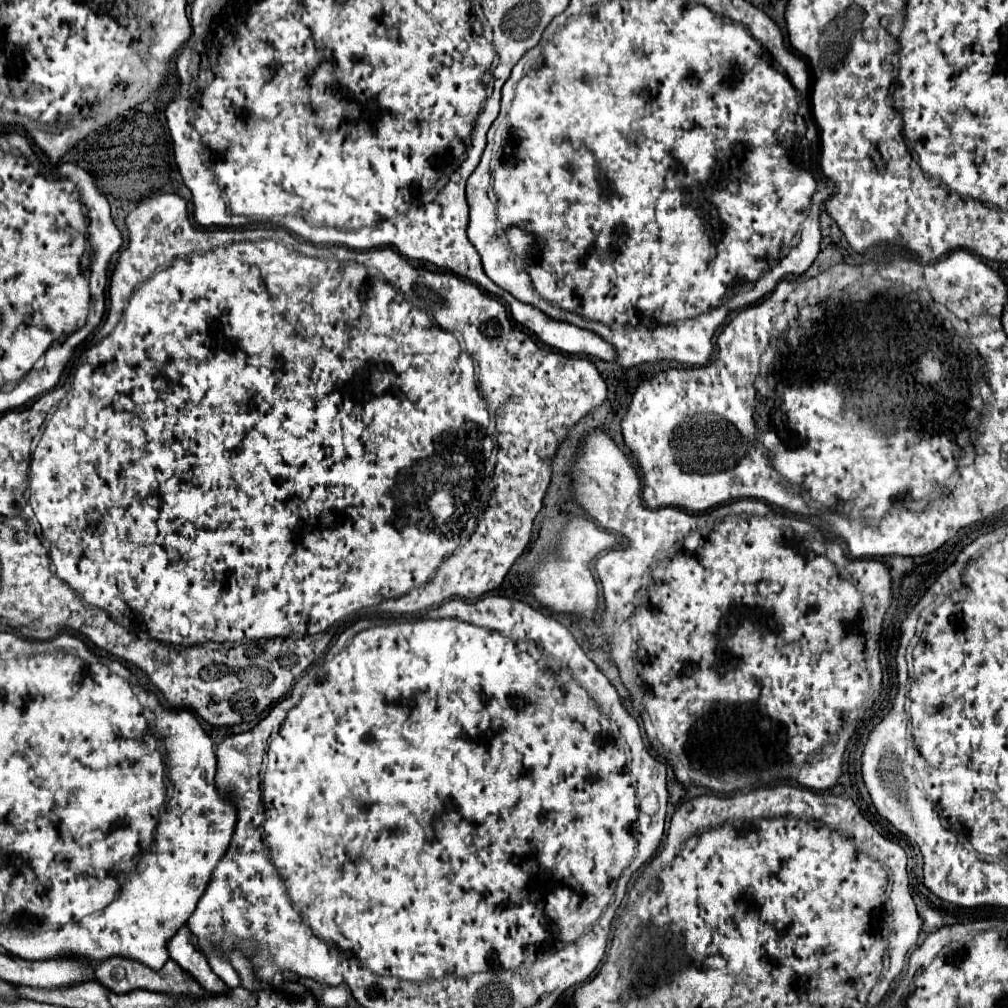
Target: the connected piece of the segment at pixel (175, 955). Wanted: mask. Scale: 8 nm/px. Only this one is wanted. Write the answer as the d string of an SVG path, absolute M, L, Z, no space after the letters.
M187 925L179 929L179 933L169 941L169 957L179 963L181 969L187 969L207 991L219 993L223 991L223 981L211 971L207 959L201 955L203 951L195 943L195 935Z

